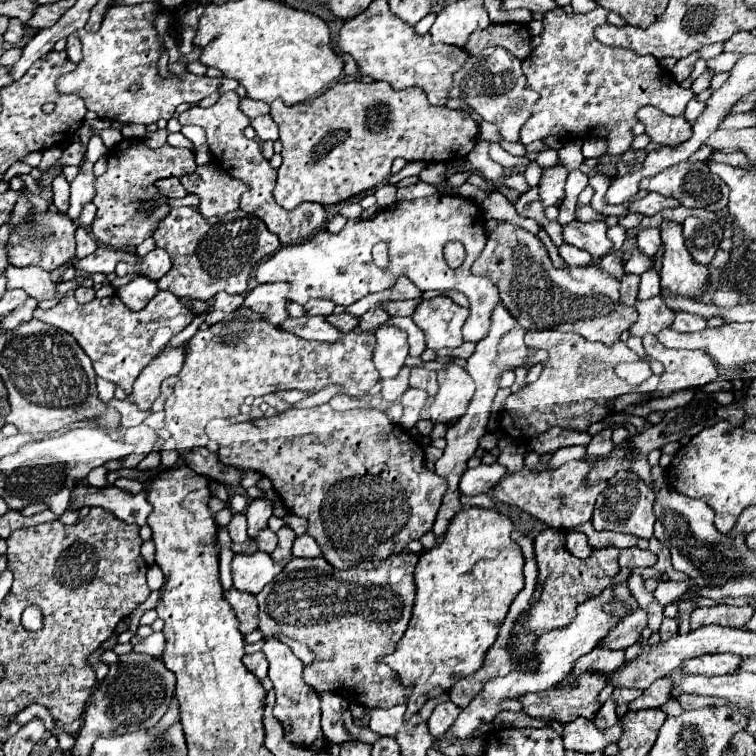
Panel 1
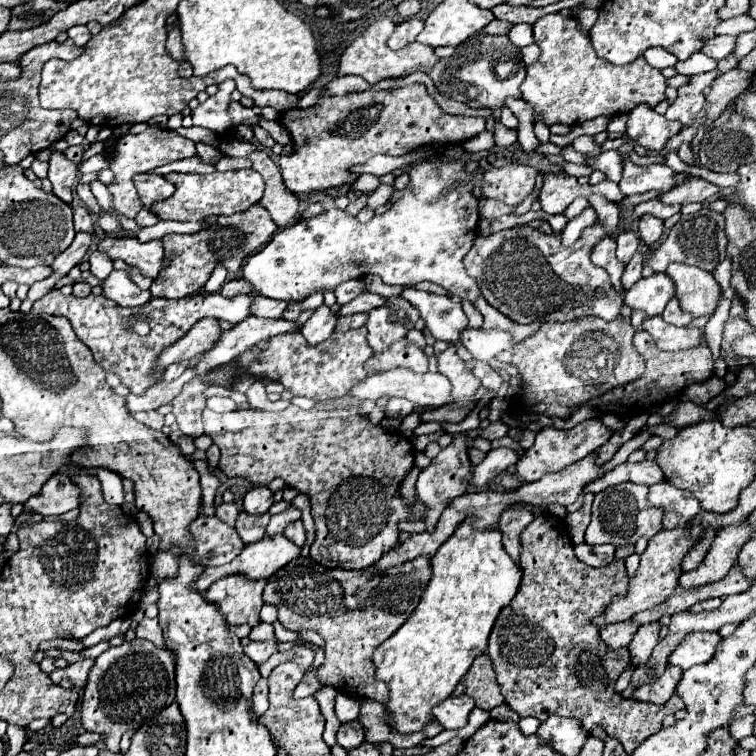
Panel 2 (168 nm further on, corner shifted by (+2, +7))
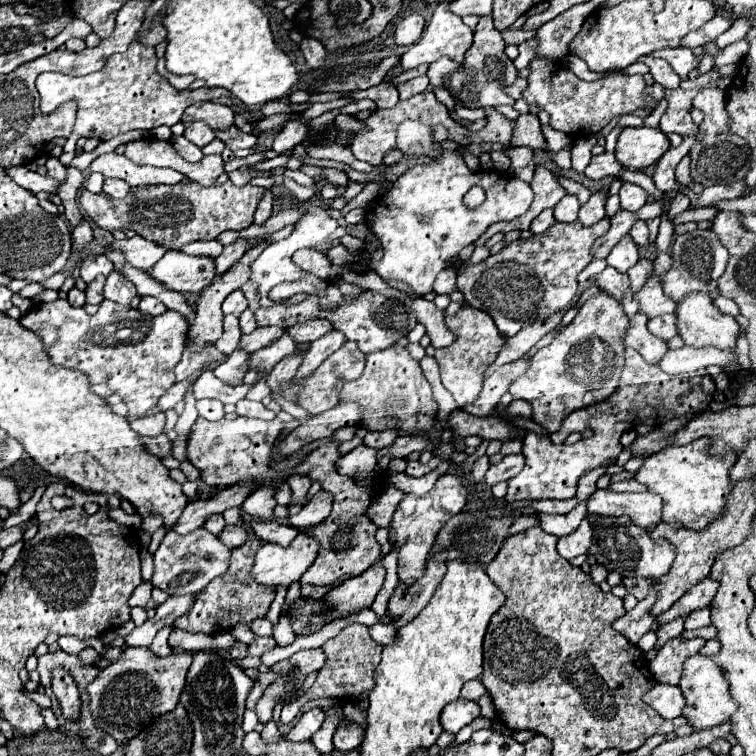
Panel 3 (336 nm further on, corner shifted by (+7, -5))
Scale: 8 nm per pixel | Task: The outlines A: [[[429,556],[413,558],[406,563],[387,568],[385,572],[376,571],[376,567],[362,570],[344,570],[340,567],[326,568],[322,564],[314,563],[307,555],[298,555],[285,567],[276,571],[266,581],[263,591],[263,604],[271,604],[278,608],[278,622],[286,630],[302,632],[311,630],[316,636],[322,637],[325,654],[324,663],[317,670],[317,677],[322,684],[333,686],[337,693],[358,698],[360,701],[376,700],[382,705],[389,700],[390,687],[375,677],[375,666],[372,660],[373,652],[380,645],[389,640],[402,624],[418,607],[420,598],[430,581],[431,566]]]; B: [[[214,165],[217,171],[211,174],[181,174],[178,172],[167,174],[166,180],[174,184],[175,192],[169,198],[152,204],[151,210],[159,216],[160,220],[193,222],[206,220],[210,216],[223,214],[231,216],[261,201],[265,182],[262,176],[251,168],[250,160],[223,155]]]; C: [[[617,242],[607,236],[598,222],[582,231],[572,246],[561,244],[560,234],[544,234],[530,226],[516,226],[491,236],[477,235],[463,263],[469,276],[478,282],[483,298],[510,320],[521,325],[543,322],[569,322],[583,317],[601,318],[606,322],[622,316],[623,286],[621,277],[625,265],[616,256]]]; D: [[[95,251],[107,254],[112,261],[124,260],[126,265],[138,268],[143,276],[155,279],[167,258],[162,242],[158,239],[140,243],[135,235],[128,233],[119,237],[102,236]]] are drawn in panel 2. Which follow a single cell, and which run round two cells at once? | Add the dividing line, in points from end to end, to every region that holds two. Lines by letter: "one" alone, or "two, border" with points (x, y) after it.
A: one
B: two, border (250, 168), (233, 169), (216, 171)
C: two, border (606, 236), (591, 247), (590, 259), (605, 271), (610, 282), (622, 293)
D: one

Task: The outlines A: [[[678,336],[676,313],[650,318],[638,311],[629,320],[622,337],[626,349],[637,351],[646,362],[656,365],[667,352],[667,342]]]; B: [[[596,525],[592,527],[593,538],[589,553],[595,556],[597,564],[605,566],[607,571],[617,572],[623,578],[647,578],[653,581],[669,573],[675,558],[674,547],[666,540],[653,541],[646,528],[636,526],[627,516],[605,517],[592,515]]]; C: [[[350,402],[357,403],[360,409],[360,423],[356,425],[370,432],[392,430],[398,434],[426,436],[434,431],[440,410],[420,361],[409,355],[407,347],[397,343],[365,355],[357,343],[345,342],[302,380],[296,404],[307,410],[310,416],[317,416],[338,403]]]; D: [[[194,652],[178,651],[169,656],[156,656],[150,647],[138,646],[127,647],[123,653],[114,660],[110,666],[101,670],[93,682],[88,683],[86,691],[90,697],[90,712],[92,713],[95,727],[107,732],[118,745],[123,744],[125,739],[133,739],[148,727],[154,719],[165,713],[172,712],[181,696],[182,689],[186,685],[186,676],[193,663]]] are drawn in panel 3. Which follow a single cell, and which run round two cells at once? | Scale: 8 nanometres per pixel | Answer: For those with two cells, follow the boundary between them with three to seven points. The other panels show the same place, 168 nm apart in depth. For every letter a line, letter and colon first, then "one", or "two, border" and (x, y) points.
A: two, border (648, 319), (646, 327), (665, 343)
B: one
C: two, border (366, 355), (361, 374), (349, 380), (340, 389), (337, 398), (338, 402)
D: one

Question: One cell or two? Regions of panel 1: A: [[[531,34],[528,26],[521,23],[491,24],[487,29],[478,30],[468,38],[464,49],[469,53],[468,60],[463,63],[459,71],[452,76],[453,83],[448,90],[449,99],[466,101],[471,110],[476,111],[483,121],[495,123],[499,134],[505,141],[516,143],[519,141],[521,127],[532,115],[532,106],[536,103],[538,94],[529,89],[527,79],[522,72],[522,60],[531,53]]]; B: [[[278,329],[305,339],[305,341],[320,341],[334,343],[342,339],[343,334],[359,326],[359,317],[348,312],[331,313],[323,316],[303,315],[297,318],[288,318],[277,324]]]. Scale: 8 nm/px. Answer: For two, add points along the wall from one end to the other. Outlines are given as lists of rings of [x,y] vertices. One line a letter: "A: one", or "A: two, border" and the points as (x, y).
A: two, border (469, 55), (475, 54), (485, 46), (497, 45), (508, 50), (521, 60)
B: two, border (325, 316), (324, 318), (342, 334)

